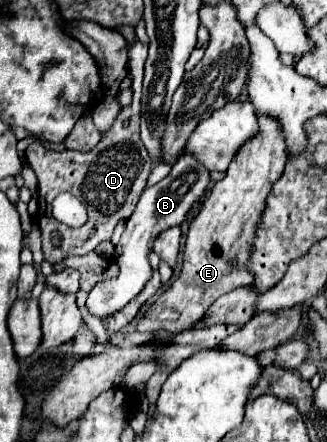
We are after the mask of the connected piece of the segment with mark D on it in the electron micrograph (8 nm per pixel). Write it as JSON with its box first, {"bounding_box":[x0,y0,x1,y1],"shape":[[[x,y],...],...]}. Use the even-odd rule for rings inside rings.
{"bounding_box":[25,42,151,262],"shape":[[[135,42],[129,46],[129,74],[133,78],[133,104],[129,108],[123,108],[119,118],[129,118],[129,126],[125,128],[121,120],[113,124],[113,128],[103,134],[101,142],[91,152],[55,152],[45,150],[41,144],[31,144],[25,152],[25,158],[33,172],[37,174],[37,190],[39,190],[39,230],[43,238],[43,252],[49,262],[61,262],[67,256],[79,256],[95,250],[103,240],[109,240],[117,222],[121,218],[129,218],[135,210],[135,204],[145,188],[147,174],[151,170],[151,158],[141,142],[139,136],[139,98],[141,98],[141,80],[143,80],[143,64],[147,58],[147,46],[141,42]],[[61,192],[71,192],[77,196],[89,212],[87,222],[81,228],[69,228],[65,230],[65,224],[53,222],[49,216],[49,208],[53,198],[57,198]],[[93,226],[99,230],[93,232]],[[51,232],[61,234],[59,244],[49,244]]]}

